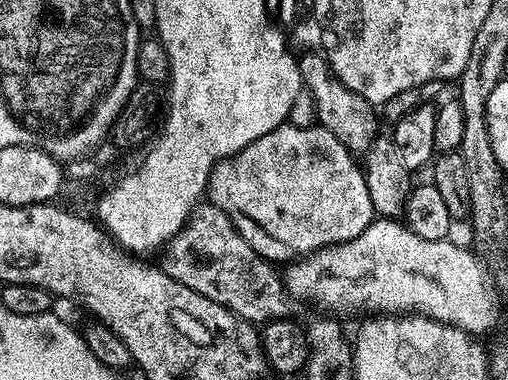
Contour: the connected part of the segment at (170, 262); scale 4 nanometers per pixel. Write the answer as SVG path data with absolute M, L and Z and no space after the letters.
M199 201L190 209L183 226L165 244L160 266L168 277L188 285L188 289L196 289L196 293L224 305L241 319L262 325L283 314L280 275L254 252L246 238L219 207Z

